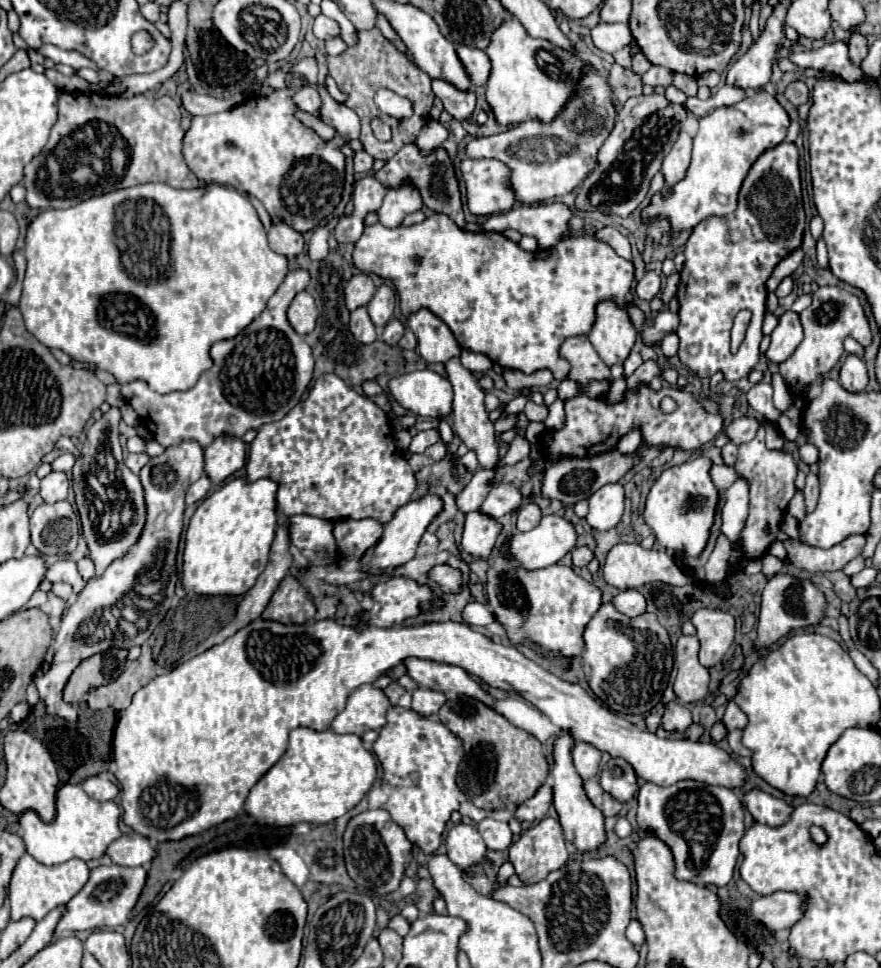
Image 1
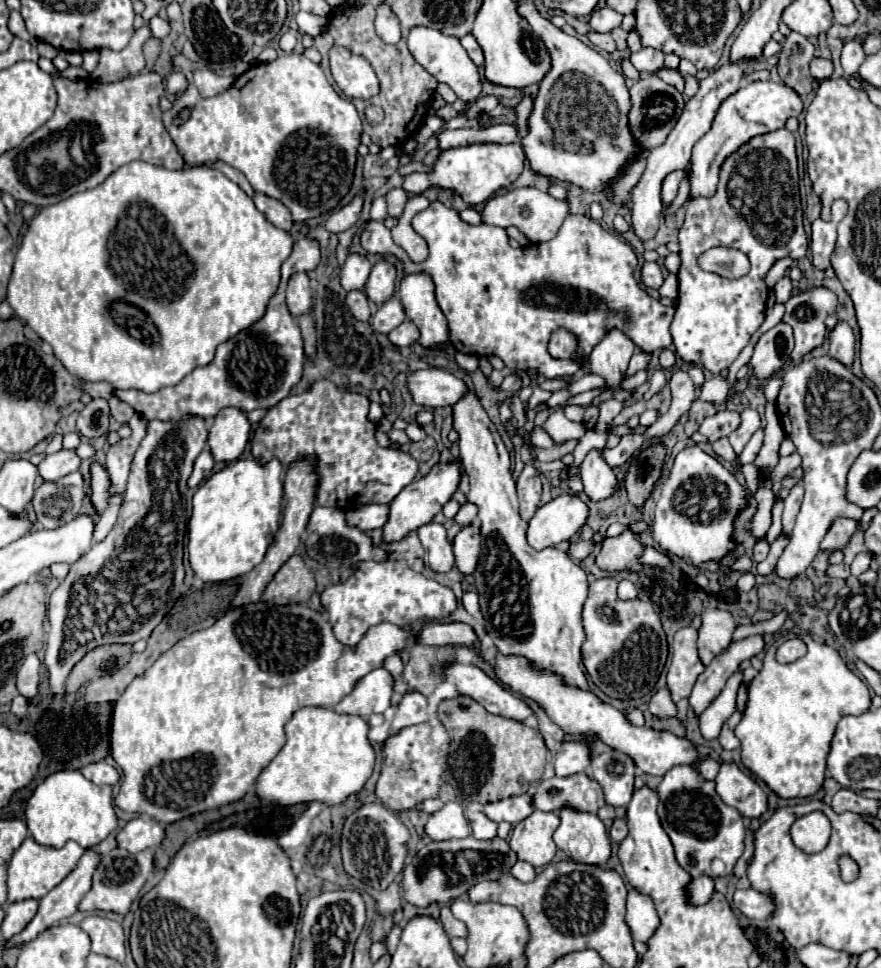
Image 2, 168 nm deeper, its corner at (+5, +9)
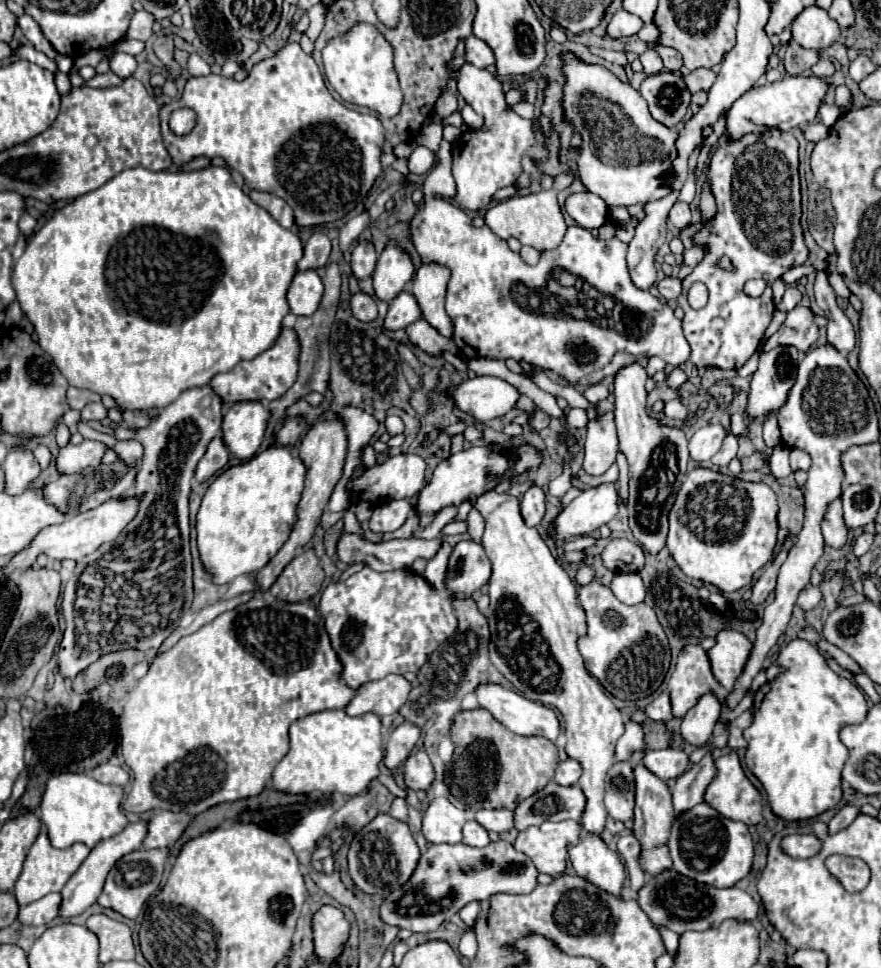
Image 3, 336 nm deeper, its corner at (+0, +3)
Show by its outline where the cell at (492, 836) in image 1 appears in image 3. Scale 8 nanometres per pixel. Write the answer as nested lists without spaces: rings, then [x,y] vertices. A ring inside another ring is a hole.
[[[469,821],[463,829],[463,843],[471,847],[485,847],[491,843],[491,839],[485,827],[481,827],[477,821]]]

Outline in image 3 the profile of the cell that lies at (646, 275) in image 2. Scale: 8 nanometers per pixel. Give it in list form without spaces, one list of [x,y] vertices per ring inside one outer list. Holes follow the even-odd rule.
[[[665,277],[657,283],[657,289],[659,293],[669,301],[669,299],[677,299],[679,293],[681,293],[681,281],[675,279],[675,277]]]

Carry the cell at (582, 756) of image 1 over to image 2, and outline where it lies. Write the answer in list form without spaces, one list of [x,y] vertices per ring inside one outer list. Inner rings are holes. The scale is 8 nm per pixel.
[[[564,741],[556,753],[554,769],[558,777],[582,773],[590,765],[590,751],[578,741]]]

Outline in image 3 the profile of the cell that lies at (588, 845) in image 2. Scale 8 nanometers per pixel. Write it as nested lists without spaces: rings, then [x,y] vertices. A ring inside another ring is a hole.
[[[583,833],[579,843],[569,845],[569,859],[579,877],[585,877],[607,893],[621,895],[625,865],[617,851],[609,849],[597,833]]]

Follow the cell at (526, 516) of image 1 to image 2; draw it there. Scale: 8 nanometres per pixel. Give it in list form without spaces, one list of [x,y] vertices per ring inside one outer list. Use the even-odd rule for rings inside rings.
[[[528,445],[521,446],[520,455],[524,461],[524,471],[520,473],[520,477],[516,481],[518,499],[520,499],[520,515],[524,521],[530,521],[540,505],[542,485],[540,485],[540,477],[534,467],[534,457],[532,457]]]

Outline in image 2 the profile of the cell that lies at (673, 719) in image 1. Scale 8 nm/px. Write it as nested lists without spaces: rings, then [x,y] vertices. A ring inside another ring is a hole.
[[[666,687],[658,689],[654,693],[654,697],[648,703],[648,711],[656,717],[676,717],[676,705],[674,705],[670,691]]]

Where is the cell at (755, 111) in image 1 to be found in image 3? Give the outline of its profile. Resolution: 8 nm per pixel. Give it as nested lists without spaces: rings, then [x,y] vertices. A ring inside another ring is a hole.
[[[803,75],[783,77],[777,83],[767,83],[749,89],[727,111],[725,141],[739,141],[749,133],[763,133],[767,129],[791,131],[793,127],[811,123],[817,117],[817,109],[825,97],[825,91],[827,91],[827,83],[821,77],[803,77]]]

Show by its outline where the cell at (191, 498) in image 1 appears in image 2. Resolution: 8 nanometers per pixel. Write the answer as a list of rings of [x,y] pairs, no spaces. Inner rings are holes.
[[[204,449],[204,451],[198,455],[196,463],[194,463],[194,471],[192,471],[190,479],[188,479],[188,487],[198,487],[198,485],[212,473],[212,467],[214,467],[212,453],[210,453],[208,449]]]

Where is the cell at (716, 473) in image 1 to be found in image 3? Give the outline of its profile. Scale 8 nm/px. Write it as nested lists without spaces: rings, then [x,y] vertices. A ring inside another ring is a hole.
[[[791,449],[790,466],[792,471],[799,471],[799,469],[807,471],[809,465],[811,465],[811,459],[809,459],[809,455],[807,455],[805,451],[801,451],[801,449]]]

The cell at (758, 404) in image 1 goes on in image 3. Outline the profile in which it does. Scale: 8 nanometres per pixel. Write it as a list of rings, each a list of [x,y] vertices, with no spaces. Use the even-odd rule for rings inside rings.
[[[777,443],[773,447],[771,457],[769,457],[769,469],[771,469],[771,475],[777,479],[793,473],[789,467],[789,447],[785,447],[783,443]]]

